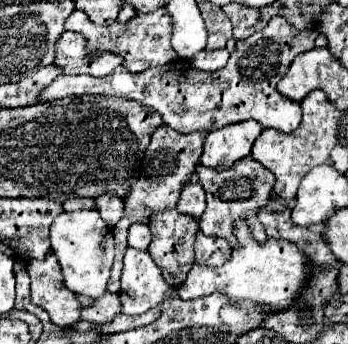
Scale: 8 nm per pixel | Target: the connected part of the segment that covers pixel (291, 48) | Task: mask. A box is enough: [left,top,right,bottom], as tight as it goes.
[38,17,316,133]

